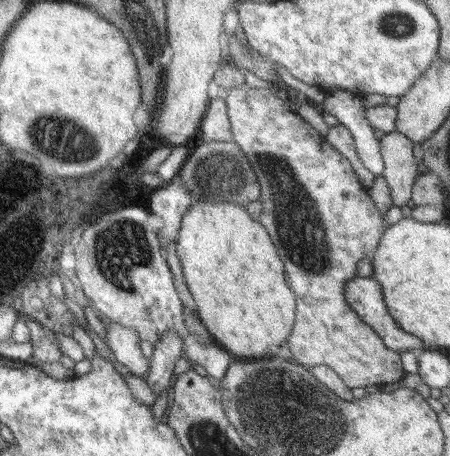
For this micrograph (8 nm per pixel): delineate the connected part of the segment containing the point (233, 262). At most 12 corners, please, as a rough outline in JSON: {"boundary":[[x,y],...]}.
{"boundary":[[192,204],[175,244],[198,318],[269,357],[295,293],[245,206]]}

